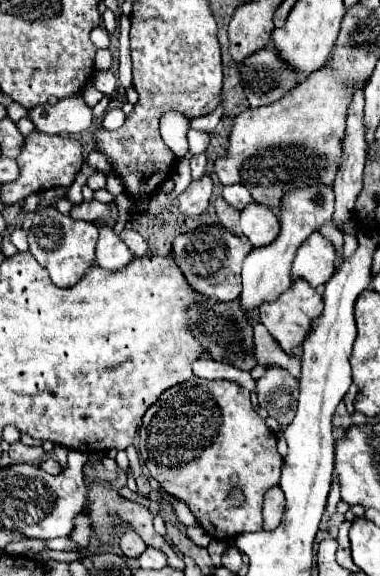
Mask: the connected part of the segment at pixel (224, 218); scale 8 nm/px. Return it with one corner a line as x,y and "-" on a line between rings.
217,198
217,200
215,200
215,212
217,212
219,222
221,222
229,232
233,232
233,234
237,234
237,236
243,236
243,232
239,230
239,212
237,212
233,206
229,206
223,198

